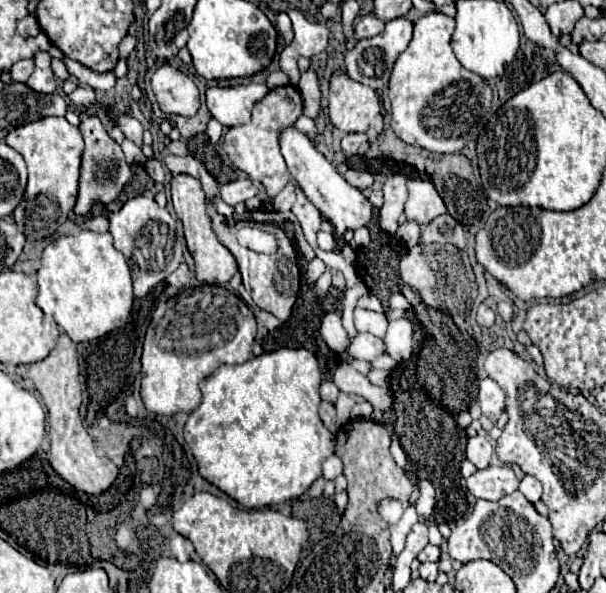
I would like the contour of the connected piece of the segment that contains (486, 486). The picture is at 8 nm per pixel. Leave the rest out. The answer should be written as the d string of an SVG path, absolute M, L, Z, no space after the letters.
M508 465L476 471L466 481L468 481L468 491L476 499L486 499L486 501L500 501L504 495L514 493L520 483L516 473Z

